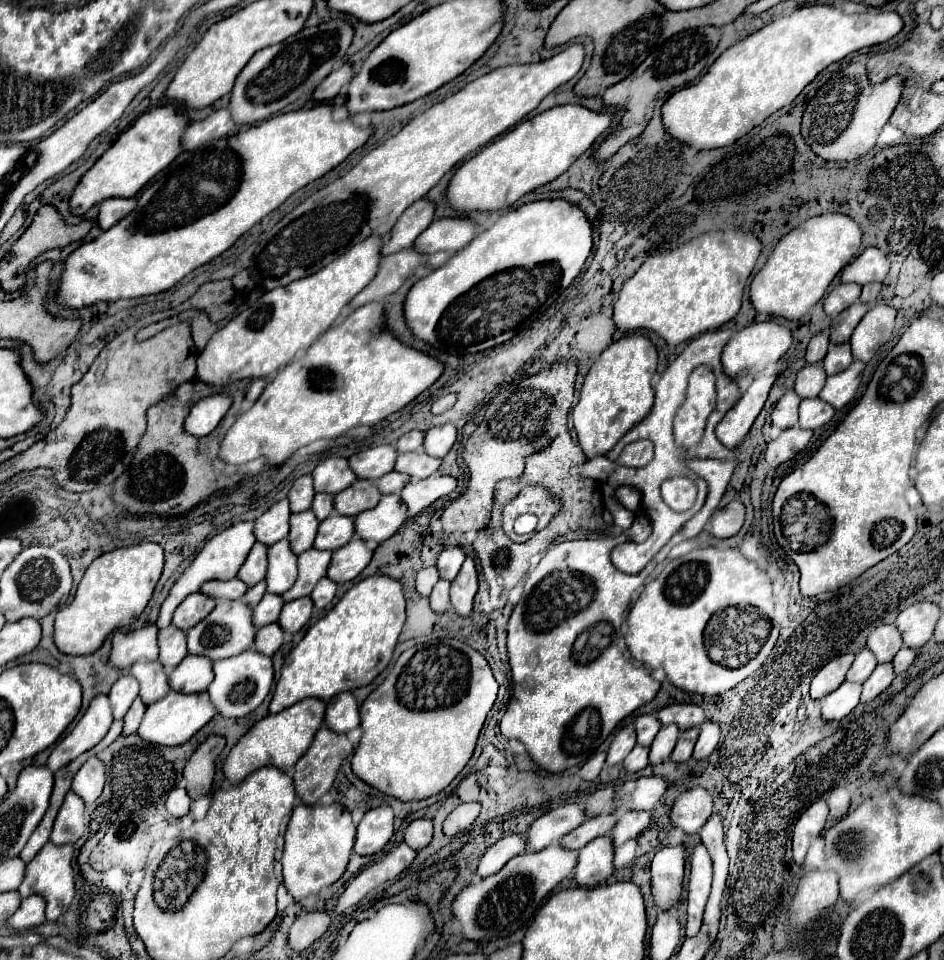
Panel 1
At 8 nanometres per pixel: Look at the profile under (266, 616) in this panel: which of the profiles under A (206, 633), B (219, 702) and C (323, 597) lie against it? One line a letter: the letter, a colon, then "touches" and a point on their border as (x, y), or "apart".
A: touches (251, 619)
B: apart
C: apart

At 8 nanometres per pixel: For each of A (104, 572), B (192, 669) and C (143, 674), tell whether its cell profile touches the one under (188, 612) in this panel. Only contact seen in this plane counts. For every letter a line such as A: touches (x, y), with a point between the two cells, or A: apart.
A: apart
B: apart
C: apart

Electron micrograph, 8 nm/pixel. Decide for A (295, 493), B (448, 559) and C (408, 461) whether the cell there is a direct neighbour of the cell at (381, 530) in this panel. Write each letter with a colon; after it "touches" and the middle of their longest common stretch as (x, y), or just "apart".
A: apart
B: apart
C: apart

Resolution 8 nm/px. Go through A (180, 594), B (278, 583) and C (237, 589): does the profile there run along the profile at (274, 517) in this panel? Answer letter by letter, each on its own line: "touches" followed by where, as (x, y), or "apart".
A: touches (253, 531)
B: touches (277, 541)
C: apart

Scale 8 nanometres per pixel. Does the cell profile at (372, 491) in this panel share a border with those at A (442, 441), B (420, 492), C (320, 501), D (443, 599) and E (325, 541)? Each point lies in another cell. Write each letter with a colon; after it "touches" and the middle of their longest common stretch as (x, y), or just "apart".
A: apart
B: apart
C: touches (333, 503)
D: apart
E: touches (344, 515)

